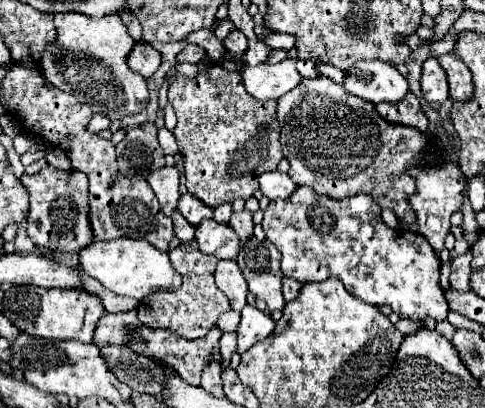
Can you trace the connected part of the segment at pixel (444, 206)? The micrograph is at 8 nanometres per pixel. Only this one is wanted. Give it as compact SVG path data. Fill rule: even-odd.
M440 130L438 136L434 136L434 140L440 144L440 150L444 150L444 162L442 166L436 166L436 168L412 168L410 170L410 174L416 178L416 194L410 198L410 206L418 218L418 232L424 238L428 238L434 252L440 254L444 248L444 240L450 234L450 216L456 210L460 210L464 182L462 182L462 172L456 166L456 158L452 156L452 148L448 144L446 132Z

